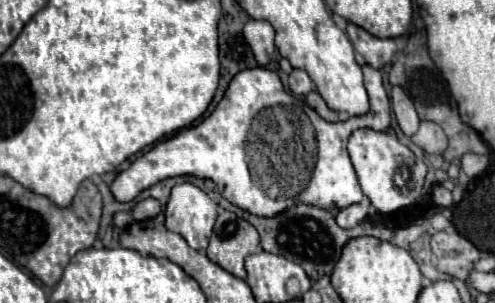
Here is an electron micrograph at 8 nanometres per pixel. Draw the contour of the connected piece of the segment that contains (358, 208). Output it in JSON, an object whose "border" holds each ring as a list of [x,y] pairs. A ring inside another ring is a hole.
{"border":[[[352,204],[336,214],[336,222],[340,228],[354,228],[368,216],[368,208],[364,204]]]}

